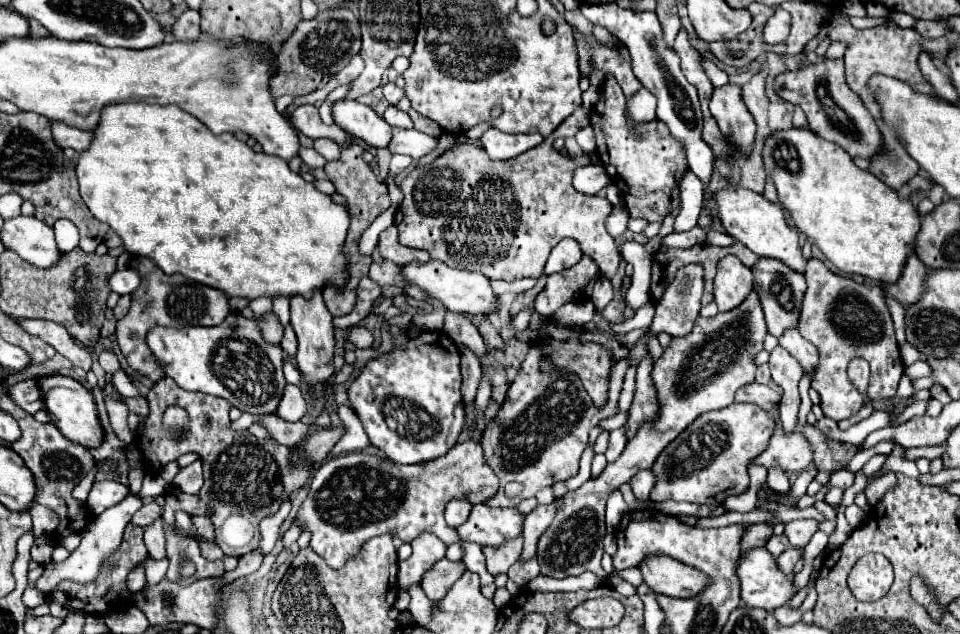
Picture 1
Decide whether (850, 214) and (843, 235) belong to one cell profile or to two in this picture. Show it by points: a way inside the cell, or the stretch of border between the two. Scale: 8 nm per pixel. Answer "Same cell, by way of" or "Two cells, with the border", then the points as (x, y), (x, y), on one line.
Same cell, by way of (855, 225)

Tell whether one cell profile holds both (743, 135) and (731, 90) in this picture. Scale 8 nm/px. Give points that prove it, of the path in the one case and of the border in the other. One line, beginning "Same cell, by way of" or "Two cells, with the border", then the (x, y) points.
Same cell, by way of (732, 114)

